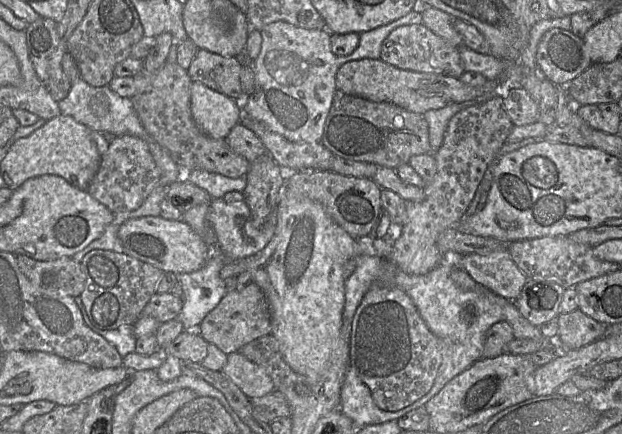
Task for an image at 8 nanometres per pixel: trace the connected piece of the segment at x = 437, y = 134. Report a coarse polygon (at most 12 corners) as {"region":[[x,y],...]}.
{"region":[[490,97],[453,103],[425,112],[432,152],[441,147],[447,125],[457,112]]}

